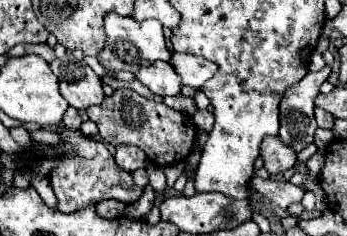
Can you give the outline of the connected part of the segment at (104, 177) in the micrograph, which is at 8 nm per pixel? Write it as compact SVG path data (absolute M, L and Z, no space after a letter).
M61 127L57 129L57 133L61 135L63 143L55 147L53 159L57 159L57 165L49 171L47 177L57 195L57 209L61 213L73 213L87 205L97 205L103 199L117 199L123 203L133 203L141 197L143 189L133 183L133 177L127 171L119 169L119 165L113 161L111 151L101 141L93 137L85 137L79 129L73 131L73 129Z

